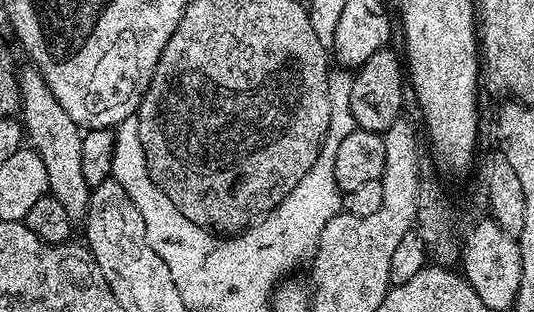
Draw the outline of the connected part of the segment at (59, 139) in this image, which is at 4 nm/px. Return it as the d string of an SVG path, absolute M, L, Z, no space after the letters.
M32 65L22 66L17 72L17 80L21 90L19 118L23 124L23 135L27 140L28 146L35 153L39 153L39 161L43 161L43 166L47 168L48 194L53 195L55 201L59 201L59 205L63 205L63 209L67 209L67 213L72 219L75 221L80 220L84 216L86 209L89 208L89 192L91 190L87 180L83 177L82 128L78 127L75 121L71 121L70 115L63 110L63 105L59 105L55 93L51 93L51 89L47 89L47 81L43 81L43 77L36 67Z

